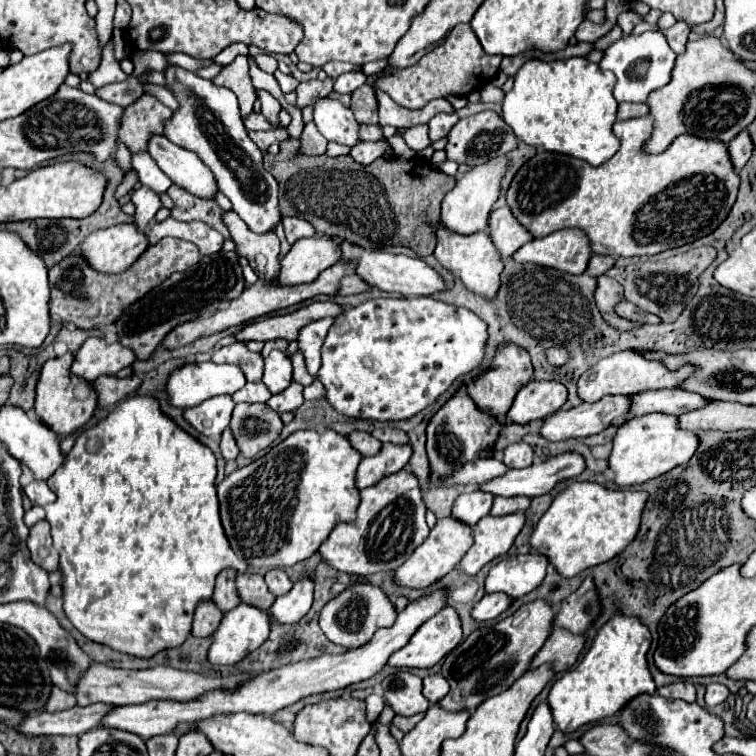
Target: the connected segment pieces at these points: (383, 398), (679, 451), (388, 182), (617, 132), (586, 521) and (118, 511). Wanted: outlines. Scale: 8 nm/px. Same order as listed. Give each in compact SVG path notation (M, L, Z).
M376 298L354 308L346 308L334 318L334 324L322 346L322 368L318 378L326 386L326 400L350 418L402 420L428 408L444 394L452 382L484 360L488 328L474 312L434 300L418 298Z
M650 414L650 416L630 418L618 428L608 464L610 464L610 470L614 472L612 478L616 484L620 486L642 484L680 464L686 464L694 456L698 446L700 446L700 440L694 432L678 428L678 416Z
M294 138L280 142L276 156L264 156L264 166L280 184L282 216L304 218L318 232L346 238L366 250L408 246L418 256L434 254L440 202L456 184L452 176L440 172L420 156L410 160L378 158L370 166L350 160L350 156L330 158L322 154L320 162L308 162L306 158L310 160L310 156L300 152L300 142Z
M634 118L614 124L614 136L620 140L618 152L600 166L590 166L578 158L538 150L514 176L510 188L506 190L506 204L514 218L532 232L534 238L542 238L554 230L580 228L590 240L594 254L610 256L654 256L664 250L684 246L710 232L714 232L720 222L728 216L740 178L732 168L726 144L716 140L700 140L692 134L677 137L661 154L642 154L642 142L652 132L652 118Z
M574 482L560 492L532 532L534 552L548 556L564 578L618 556L638 534L648 492L610 490L598 482Z
M132 394L126 400L122 400L104 420L100 420L96 426L86 428L74 442L72 450L66 454L62 468L50 476L48 486L58 496L56 502L46 504L46 520L52 524L52 540L54 548L60 554L60 570L64 574L64 610L70 622L88 638L100 644L106 644L118 652L126 652L132 656L148 658L164 648L178 646L186 640L192 628L192 614L196 604L204 598L212 598L214 580L222 568L236 568L238 572L244 572L248 566L238 560L234 550L230 548L230 542L226 540L224 528L220 524L218 516L218 498L216 498L216 458L208 446L198 442L194 436L184 432L170 416L166 416L160 410L160 400L156 396L140 396Z

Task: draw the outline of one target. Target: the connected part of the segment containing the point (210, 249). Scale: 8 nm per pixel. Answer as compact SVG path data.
M166 218L164 222L156 222L150 228L150 244L156 244L158 240L166 238L166 236L174 236L180 240L188 240L194 242L200 250L200 254L214 254L220 252L222 248L222 234L216 232L214 228L210 228L204 222L178 222L174 218Z

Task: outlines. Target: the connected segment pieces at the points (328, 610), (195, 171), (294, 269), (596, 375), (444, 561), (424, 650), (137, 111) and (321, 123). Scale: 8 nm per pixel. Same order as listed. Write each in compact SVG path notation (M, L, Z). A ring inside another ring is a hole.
M358 580L352 588L346 588L344 592L334 596L322 608L320 628L324 630L324 634L330 642L346 646L346 648L358 648L358 646L366 644L378 628L392 626L396 616L398 616L398 612L394 608L394 604L390 602L390 598L382 592L382 588L378 588L366 580Z
M154 136L154 140L150 140L148 154L174 184L194 196L214 198L218 190L216 180L194 152L176 146L166 136Z
M300 238L292 244L290 252L280 258L280 270L270 284L276 286L296 286L302 282L312 282L318 274L340 258L340 248L334 238Z
M628 348L610 354L608 358L600 360L592 368L588 368L582 378L578 380L578 394L584 402L598 402L606 394L638 394L644 390L660 390L660 388L676 388L682 384L682 380L690 378L698 368L694 364L684 364L682 368L670 372L662 362L658 360L646 360L648 350L642 348Z
M454 516L440 518L436 526L432 528L430 536L420 544L420 548L394 572L394 580L400 586L410 586L410 588L424 588L438 578L446 576L468 552L472 544L472 528L468 524L462 524L460 520L454 520Z
M444 606L436 616L426 620L410 642L394 652L388 660L396 668L430 668L440 662L452 648L462 642L462 624L456 608Z
M142 94L136 102L124 108L118 136L130 148L130 152L146 150L148 138L152 134L162 134L164 120L170 116L172 110L168 106L150 94Z
M318 98L312 104L314 124L326 136L326 140L340 142L346 146L358 144L358 122L354 114L336 98Z

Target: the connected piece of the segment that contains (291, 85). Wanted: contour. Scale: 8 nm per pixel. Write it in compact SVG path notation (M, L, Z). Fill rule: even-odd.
M279 69L274 73L280 88L284 94L288 93L288 89L296 89L299 81L292 75L282 73Z

